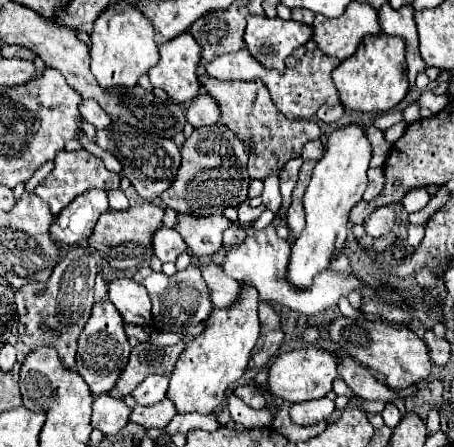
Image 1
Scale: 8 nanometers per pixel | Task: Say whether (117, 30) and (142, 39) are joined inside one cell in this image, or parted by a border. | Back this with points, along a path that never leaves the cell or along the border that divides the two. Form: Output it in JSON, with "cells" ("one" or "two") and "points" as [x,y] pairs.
{"cells":"one","points":[[125,40]]}

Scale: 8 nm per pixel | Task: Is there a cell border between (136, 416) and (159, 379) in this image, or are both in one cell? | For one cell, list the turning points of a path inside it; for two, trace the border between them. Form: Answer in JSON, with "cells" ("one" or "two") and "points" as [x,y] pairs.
{"cells":"two","points":[[138,403],[142,404],[143,406],[152,406],[153,404],[157,404],[157,402],[161,402],[161,400],[164,400],[166,397]]}

